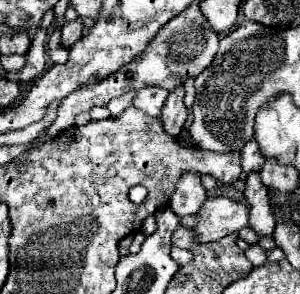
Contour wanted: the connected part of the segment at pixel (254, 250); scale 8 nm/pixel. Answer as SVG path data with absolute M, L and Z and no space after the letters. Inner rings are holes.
M252 244L244 254L246 254L246 258L248 258L254 266L258 266L258 264L264 264L264 262L266 262L266 250L264 250L264 248L260 248L258 244Z

